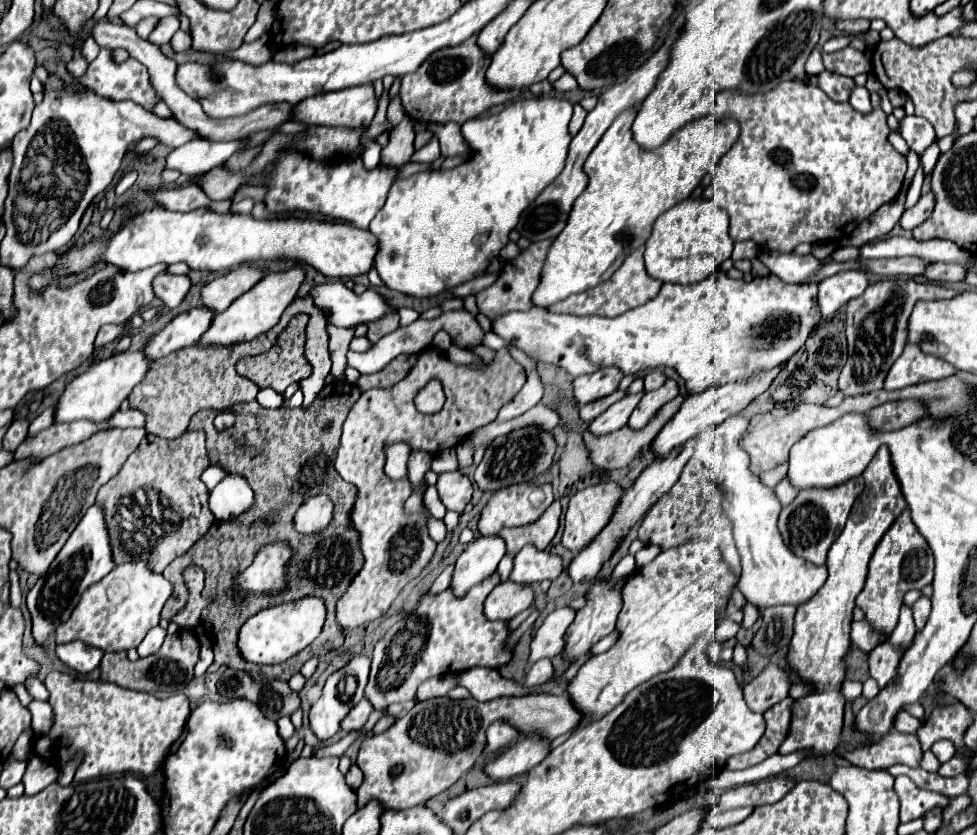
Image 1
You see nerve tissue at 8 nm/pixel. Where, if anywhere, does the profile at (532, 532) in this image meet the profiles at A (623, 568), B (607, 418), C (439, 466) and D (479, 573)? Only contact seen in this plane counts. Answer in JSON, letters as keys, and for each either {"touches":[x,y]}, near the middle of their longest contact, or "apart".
{"A":"apart","B":"apart","C":"apart","D":{"touches":[503,542]}}

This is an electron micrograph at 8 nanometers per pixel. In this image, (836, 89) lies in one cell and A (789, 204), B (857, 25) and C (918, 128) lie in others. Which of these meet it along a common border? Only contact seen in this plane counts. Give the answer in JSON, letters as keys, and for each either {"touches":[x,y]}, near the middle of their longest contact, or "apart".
{"A":{"touches":[830,96]},"B":"apart","C":"apart"}

